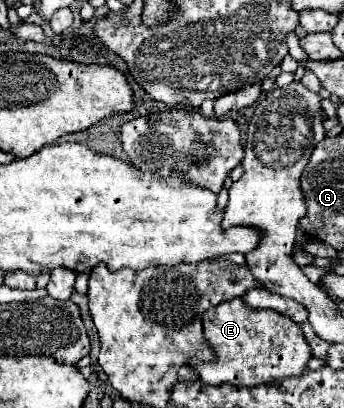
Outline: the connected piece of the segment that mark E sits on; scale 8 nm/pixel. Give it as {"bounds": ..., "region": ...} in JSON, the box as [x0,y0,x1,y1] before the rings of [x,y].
{"bounds":[195,298,311,388],"region":[[[241,298],[209,308],[203,314],[203,334],[213,350],[213,360],[195,364],[195,370],[205,384],[227,382],[249,388],[279,382],[287,376],[299,376],[311,356],[299,324],[267,308],[249,308]]]}

